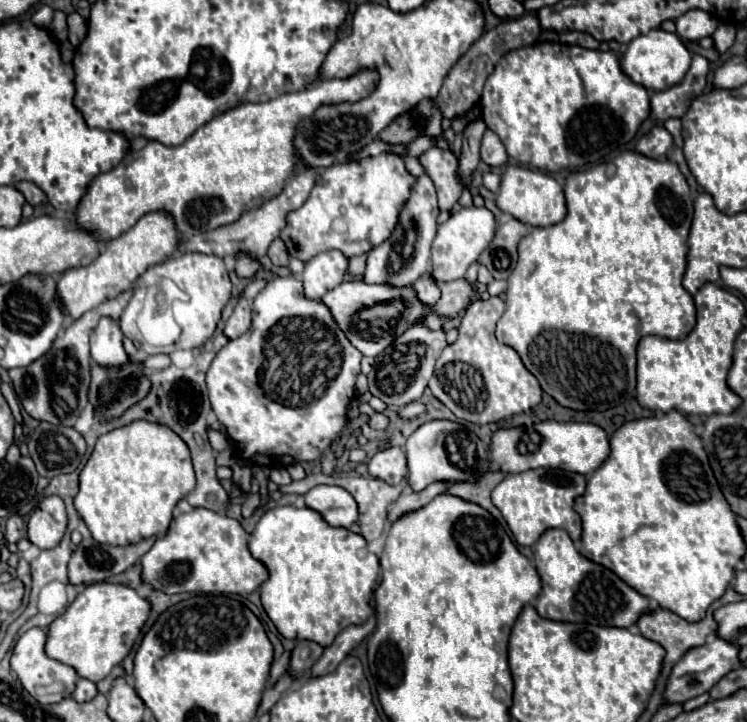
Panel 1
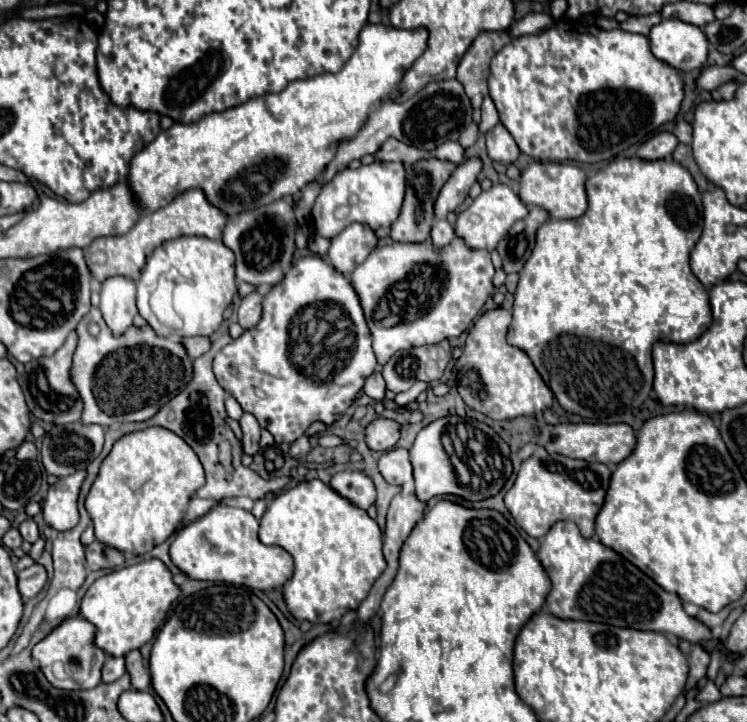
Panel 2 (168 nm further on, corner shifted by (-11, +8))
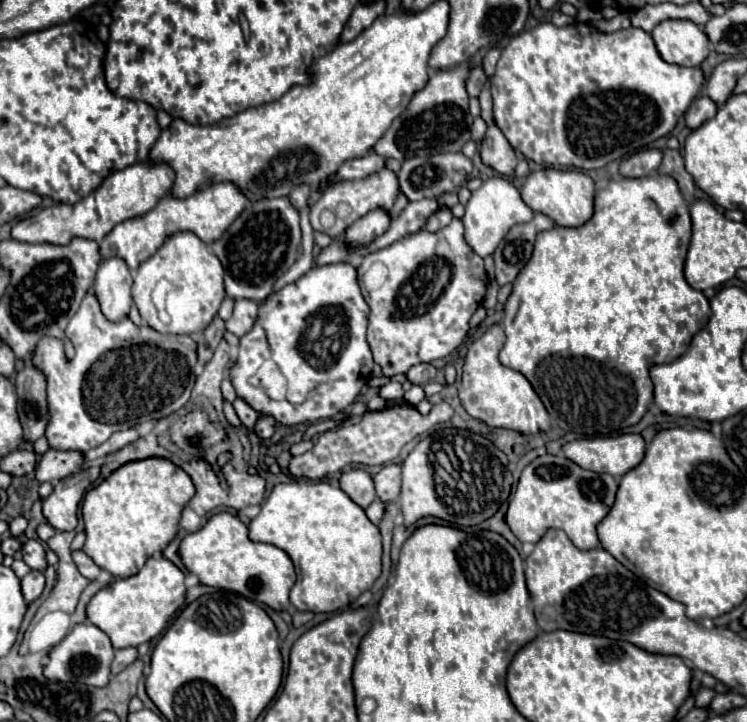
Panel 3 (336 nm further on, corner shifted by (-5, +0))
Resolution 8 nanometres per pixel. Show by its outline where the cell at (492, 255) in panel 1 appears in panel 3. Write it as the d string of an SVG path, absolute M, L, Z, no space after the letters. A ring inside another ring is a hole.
M538 212L530 222L516 224L506 234L502 244L492 254L494 264L496 264L496 282L500 286L510 284L518 276L518 272L526 266L526 262L532 256L536 234L542 230L550 230L554 226L556 226L554 220Z

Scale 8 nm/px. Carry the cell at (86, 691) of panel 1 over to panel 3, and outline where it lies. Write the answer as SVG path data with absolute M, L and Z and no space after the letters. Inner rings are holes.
M128 646L128 648L120 648L120 650L116 650L114 664L112 664L112 672L114 672L114 674L122 672L122 670L124 670L126 666L130 666L136 658L138 658L138 648L134 648L134 646Z

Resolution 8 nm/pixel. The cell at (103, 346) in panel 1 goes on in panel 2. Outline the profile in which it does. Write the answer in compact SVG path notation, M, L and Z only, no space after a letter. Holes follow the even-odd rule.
M122 276L108 278L100 292L100 312L112 334L122 336L138 314L134 282Z

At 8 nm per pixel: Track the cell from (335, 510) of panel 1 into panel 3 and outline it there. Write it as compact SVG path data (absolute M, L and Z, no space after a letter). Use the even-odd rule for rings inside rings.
M360 468L344 472L340 476L340 488L362 508L366 508L368 504L372 504L376 500L372 476Z

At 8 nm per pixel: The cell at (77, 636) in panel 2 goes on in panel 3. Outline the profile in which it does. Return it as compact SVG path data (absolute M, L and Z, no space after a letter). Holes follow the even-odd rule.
M84 622L76 624L70 634L52 648L50 662L44 668L44 676L50 680L62 680L62 682L80 682L86 686L106 686L110 682L110 664L114 658L114 646L110 638L94 624Z

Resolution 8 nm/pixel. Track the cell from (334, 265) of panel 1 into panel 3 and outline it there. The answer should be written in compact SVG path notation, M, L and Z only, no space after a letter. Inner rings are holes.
M376 208L368 212L366 216L358 218L348 230L346 240L358 240L358 244L366 244L366 240L374 240L374 236L380 236L390 226L390 214L382 208Z

